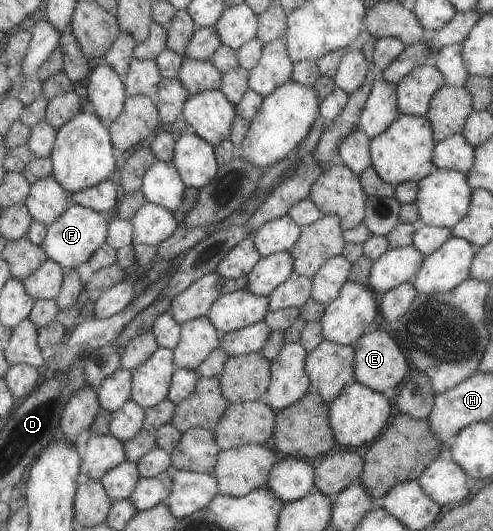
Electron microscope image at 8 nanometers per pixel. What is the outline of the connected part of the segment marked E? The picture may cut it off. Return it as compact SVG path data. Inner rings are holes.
M376 328L373 332L363 333L350 346L354 352L352 382L382 393L387 388L396 389L400 387L407 378L408 368L403 352L395 344L395 340L391 336L387 336L387 332L383 332L381 328Z

